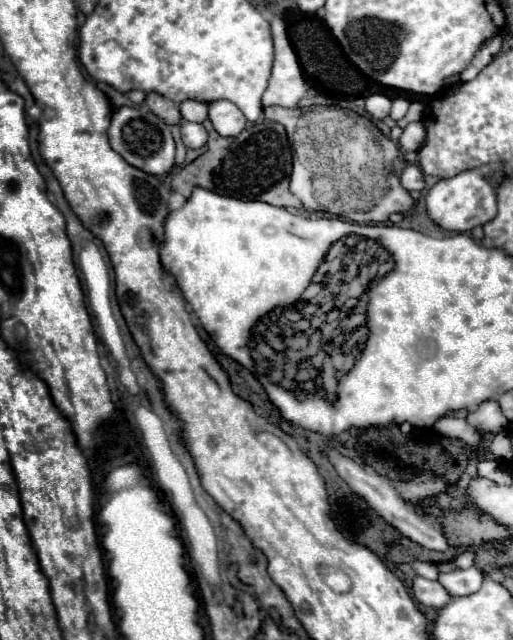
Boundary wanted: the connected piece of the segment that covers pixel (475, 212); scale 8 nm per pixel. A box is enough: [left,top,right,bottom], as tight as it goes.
[425,167,497,233]

